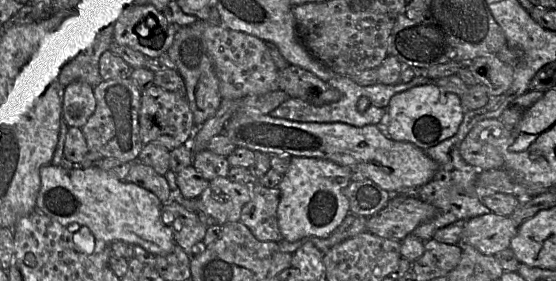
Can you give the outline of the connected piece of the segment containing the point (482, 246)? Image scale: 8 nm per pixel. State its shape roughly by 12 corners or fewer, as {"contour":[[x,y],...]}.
{"contour":[[494,212],[466,221],[462,245],[494,256],[517,230]]}

